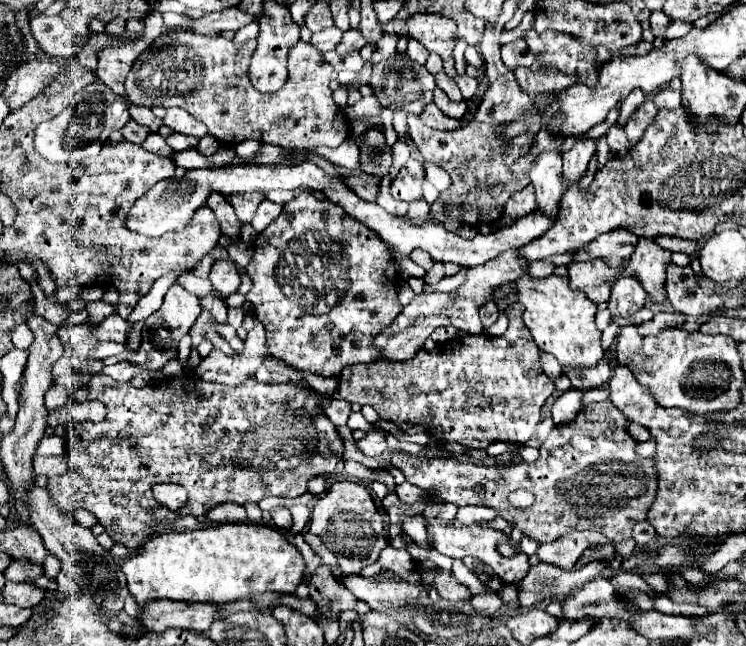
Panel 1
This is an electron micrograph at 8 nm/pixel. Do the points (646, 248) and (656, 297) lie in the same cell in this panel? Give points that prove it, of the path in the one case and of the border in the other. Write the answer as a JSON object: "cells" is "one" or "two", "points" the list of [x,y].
{"cells":"one","points":[[651,273]]}

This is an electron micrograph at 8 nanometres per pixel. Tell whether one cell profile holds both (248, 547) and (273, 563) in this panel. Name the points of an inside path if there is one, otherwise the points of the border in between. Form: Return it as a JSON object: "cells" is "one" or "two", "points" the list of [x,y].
{"cells":"one","points":[[263,554]]}

